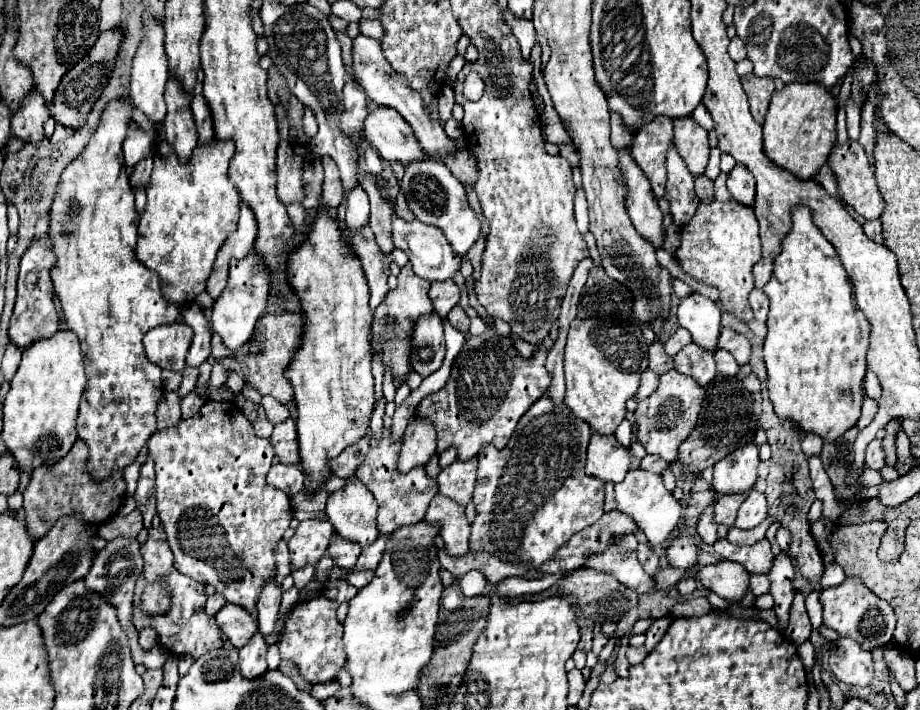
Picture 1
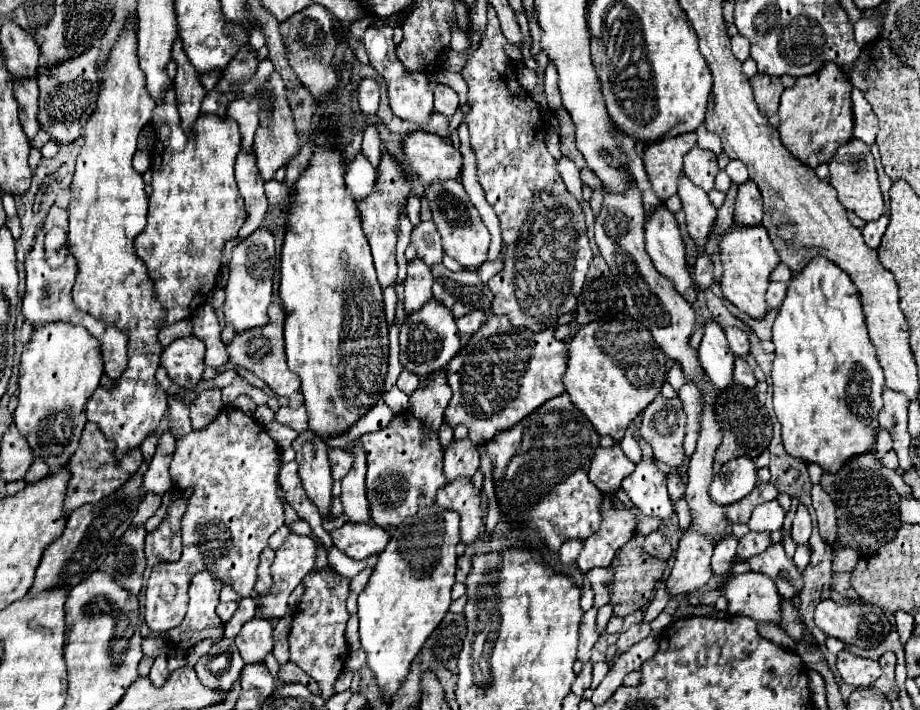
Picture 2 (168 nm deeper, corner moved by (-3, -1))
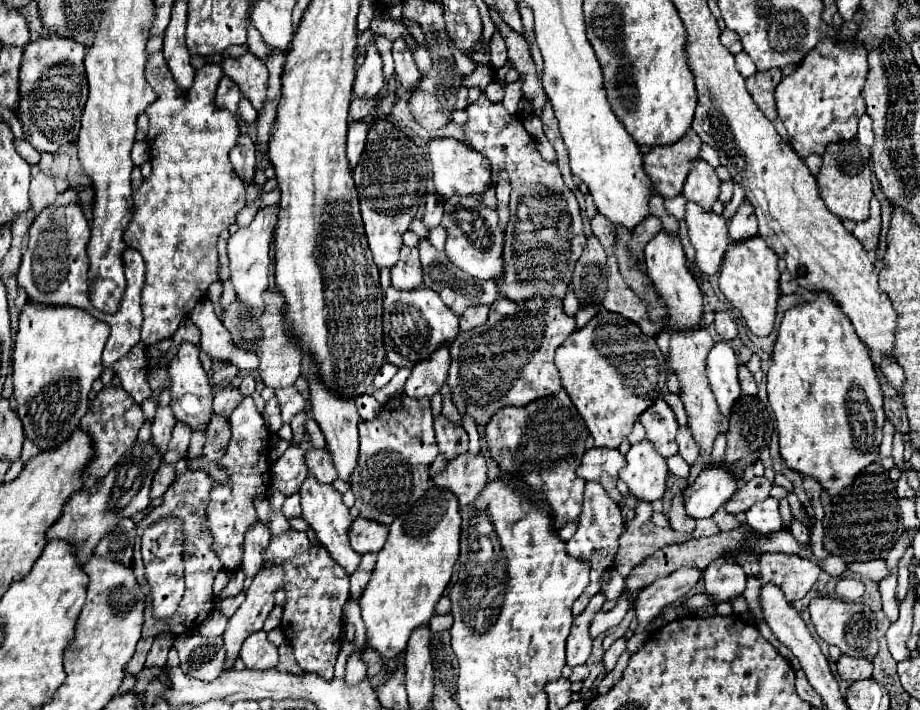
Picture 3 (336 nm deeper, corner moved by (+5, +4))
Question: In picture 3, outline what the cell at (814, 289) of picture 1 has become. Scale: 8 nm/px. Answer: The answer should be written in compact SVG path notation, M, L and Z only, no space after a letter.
M815 292L813 300L785 312L775 342L773 362L767 372L767 396L777 416L781 458L791 470L815 478L829 496L837 496L843 488L851 486L869 464L879 460L885 424L879 376L867 346L859 340L847 316L827 294Z

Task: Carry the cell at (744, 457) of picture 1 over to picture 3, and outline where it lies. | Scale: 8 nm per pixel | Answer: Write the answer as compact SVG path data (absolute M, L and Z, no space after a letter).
M723 466L703 470L693 486L685 488L683 492L683 504L687 516L699 520L699 518L711 518L719 506L723 506L733 492L739 488L739 480Z

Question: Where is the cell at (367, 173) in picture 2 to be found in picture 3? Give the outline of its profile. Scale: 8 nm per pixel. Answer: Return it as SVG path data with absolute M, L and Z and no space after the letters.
M349 120L349 134L347 134L347 158L351 166L357 166L359 156L365 148L367 140L367 124L363 120Z

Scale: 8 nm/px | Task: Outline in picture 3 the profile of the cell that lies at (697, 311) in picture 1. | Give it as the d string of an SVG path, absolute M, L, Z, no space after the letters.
M715 344L715 348L707 356L707 376L711 390L715 394L719 412L723 416L731 416L735 402L741 398L741 386L737 380L739 360L729 344Z

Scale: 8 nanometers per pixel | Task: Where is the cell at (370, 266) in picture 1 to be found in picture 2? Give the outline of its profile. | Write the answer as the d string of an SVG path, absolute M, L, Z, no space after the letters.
M383 155L381 163L379 163L379 175L377 175L375 189L373 189L371 197L359 205L363 233L371 245L371 253L373 253L381 289L391 287L397 281L397 261L395 261L395 243L397 243L397 227L399 227L397 213L399 213L399 209L405 207L405 203L411 195L409 191L411 191L411 187L407 187L401 167L395 163L395 159L391 155Z

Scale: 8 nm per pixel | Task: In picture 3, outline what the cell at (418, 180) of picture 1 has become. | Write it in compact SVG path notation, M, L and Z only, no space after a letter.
M453 196L451 200L445 202L445 216L441 224L447 228L445 254L457 268L479 280L499 280L503 276L505 232L501 230L499 216L493 208L483 206L473 196Z

